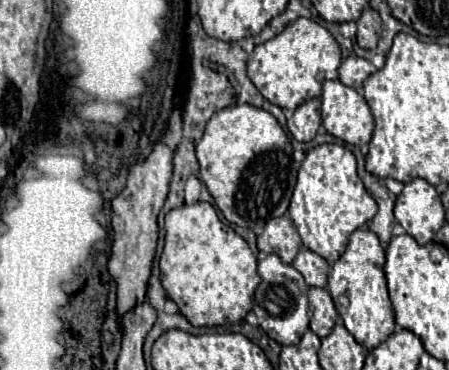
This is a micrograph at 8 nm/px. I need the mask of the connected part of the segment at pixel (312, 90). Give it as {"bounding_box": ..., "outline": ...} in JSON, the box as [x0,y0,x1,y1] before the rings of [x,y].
{"bounding_box":[247,18,341,108],"outline":[[[297,18],[287,30],[255,46],[247,62],[247,76],[265,100],[279,108],[299,108],[307,100],[321,96],[321,86],[325,80],[337,78],[337,68],[341,64],[341,50],[335,38],[317,22],[309,18]]]}

